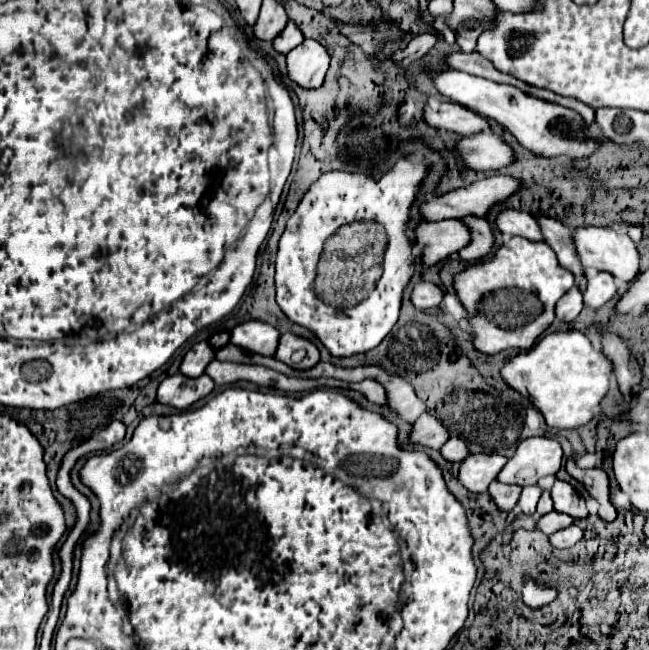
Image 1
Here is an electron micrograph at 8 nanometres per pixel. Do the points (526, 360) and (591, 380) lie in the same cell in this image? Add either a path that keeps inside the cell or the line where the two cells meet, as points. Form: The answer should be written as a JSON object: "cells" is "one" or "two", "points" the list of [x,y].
{"cells":"one","points":[[562,384]]}

